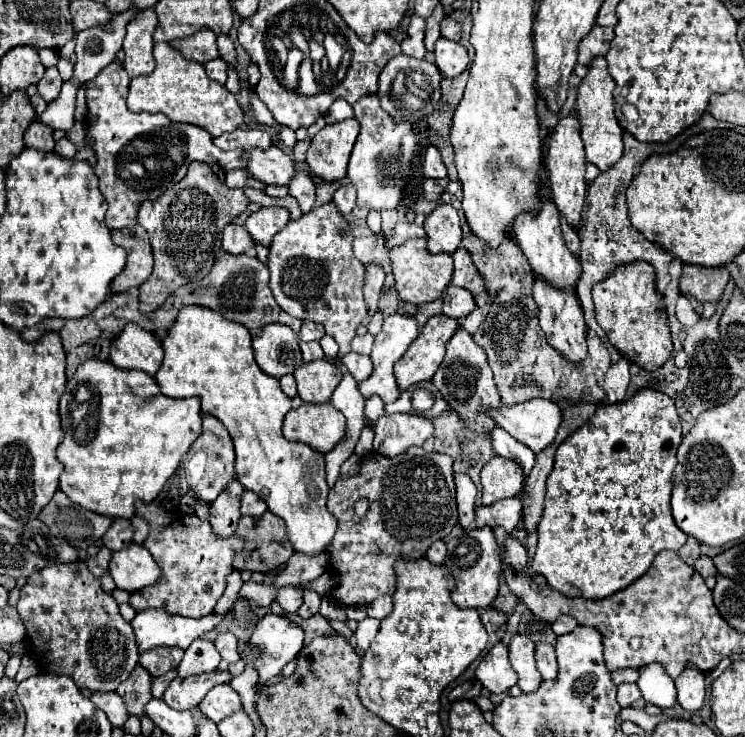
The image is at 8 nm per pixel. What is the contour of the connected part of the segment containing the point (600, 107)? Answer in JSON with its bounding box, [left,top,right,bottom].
[576,57,624,171]

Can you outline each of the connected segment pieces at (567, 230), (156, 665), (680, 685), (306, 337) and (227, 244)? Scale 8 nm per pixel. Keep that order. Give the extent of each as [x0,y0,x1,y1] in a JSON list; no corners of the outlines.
[[560,217,580,255],[140,647,182,677],[676,669,706,711],[300,321,326,341],[222,223,254,255]]

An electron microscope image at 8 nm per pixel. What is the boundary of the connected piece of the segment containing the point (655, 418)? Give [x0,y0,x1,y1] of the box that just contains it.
[532,388,688,599]

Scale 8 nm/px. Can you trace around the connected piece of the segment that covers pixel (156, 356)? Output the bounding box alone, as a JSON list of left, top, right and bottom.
[110,323,164,375]

